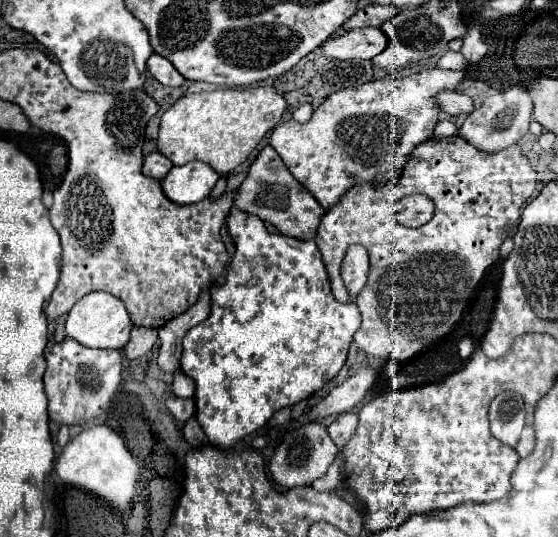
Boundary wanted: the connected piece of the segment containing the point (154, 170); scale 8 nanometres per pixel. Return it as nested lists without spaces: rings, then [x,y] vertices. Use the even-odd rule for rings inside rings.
[[[151,152],[151,154],[145,156],[143,174],[147,174],[147,176],[153,176],[153,178],[161,180],[171,168],[173,168],[173,162],[161,152]]]

